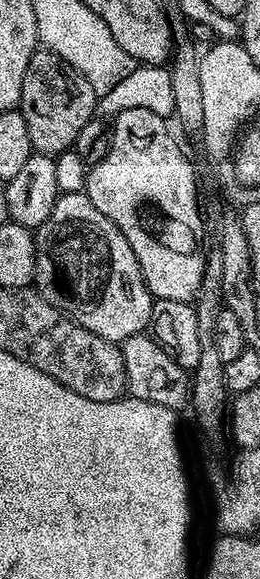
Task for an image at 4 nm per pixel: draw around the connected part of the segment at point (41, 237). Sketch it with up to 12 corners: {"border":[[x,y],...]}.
{"border":[[86,191],[34,229],[37,291],[112,342],[153,297]]}

